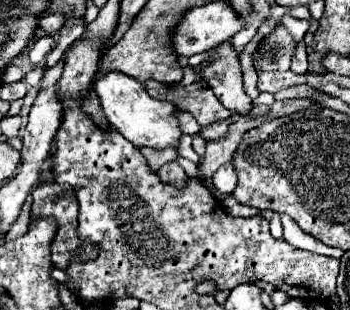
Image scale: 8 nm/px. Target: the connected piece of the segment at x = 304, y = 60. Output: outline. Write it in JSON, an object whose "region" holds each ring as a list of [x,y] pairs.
{"region":[[[301,40],[296,47],[295,53],[292,57],[290,69],[297,74],[304,74],[307,72],[309,66],[308,55],[306,52],[306,45],[304,40]]]}

